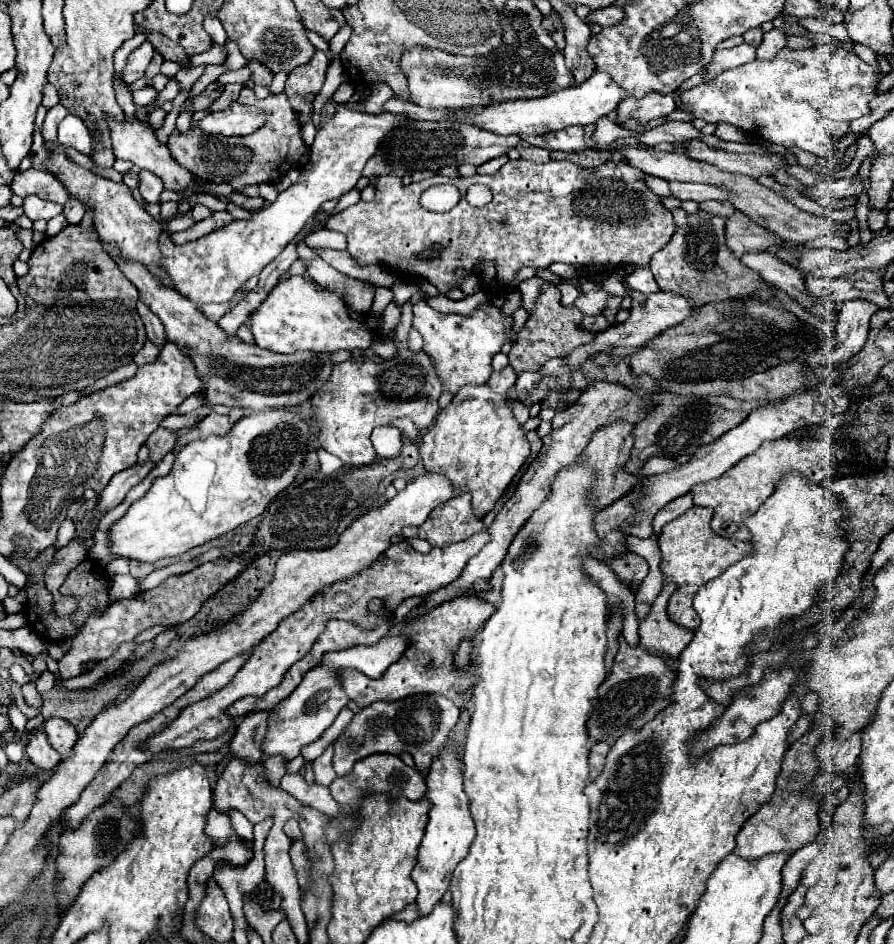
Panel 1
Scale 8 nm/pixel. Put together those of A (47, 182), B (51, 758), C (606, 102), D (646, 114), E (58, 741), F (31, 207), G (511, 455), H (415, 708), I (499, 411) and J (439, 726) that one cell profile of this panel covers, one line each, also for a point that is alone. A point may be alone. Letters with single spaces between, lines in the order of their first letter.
A
B
C
D
E
F
G I
H J

